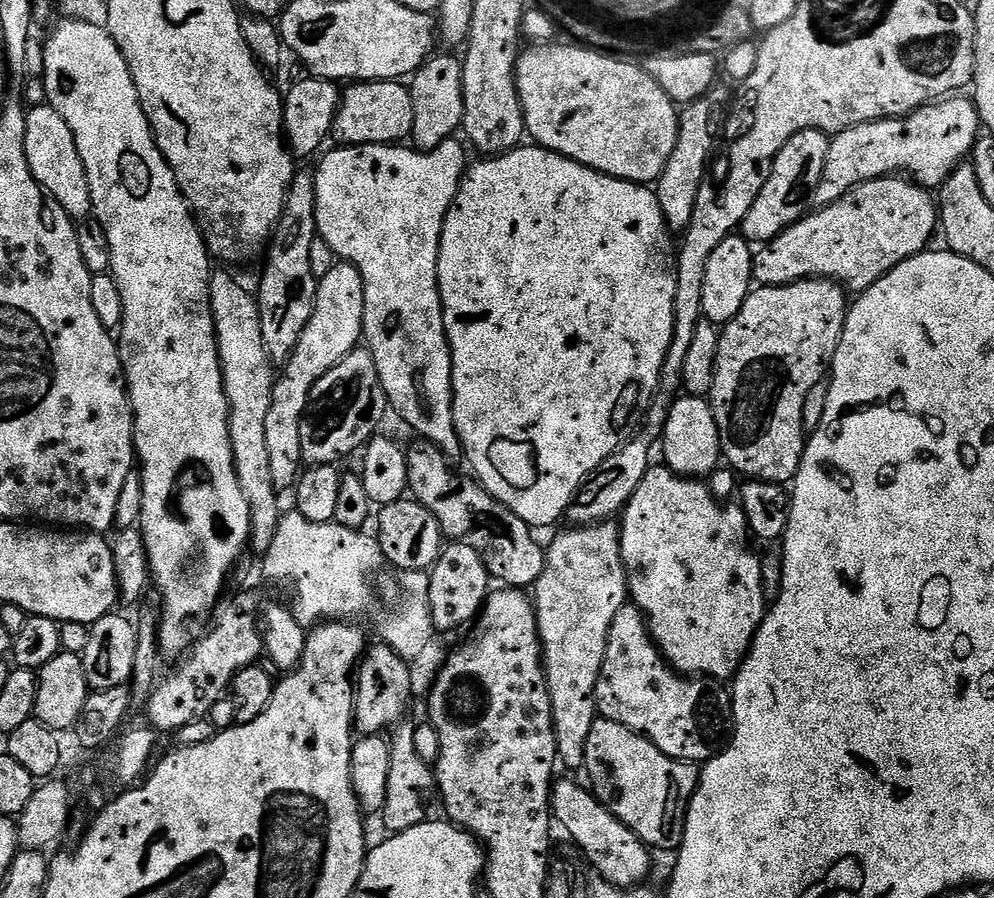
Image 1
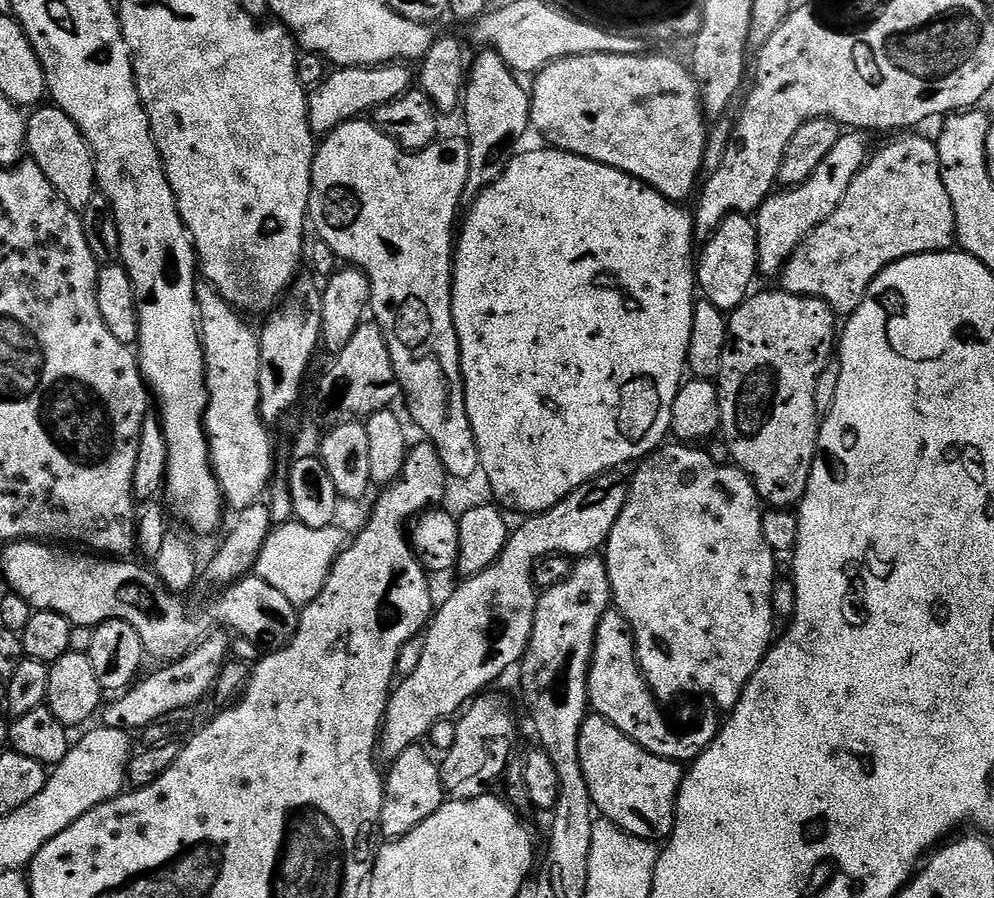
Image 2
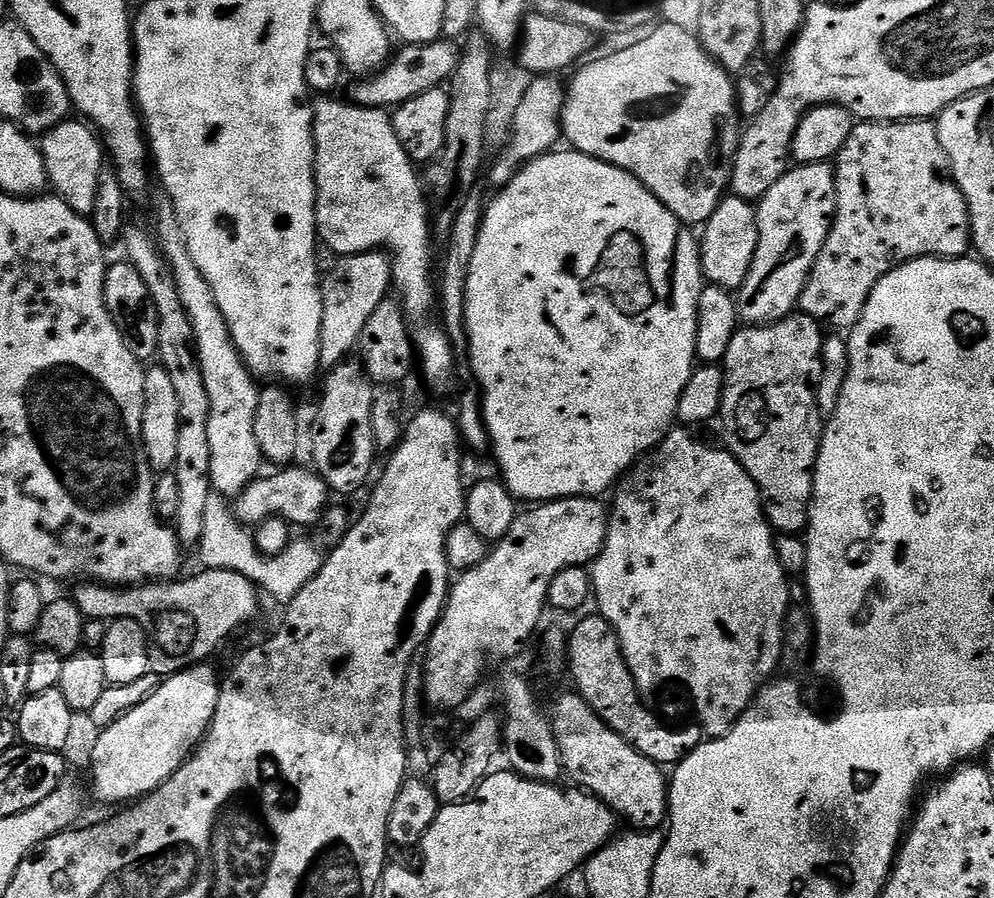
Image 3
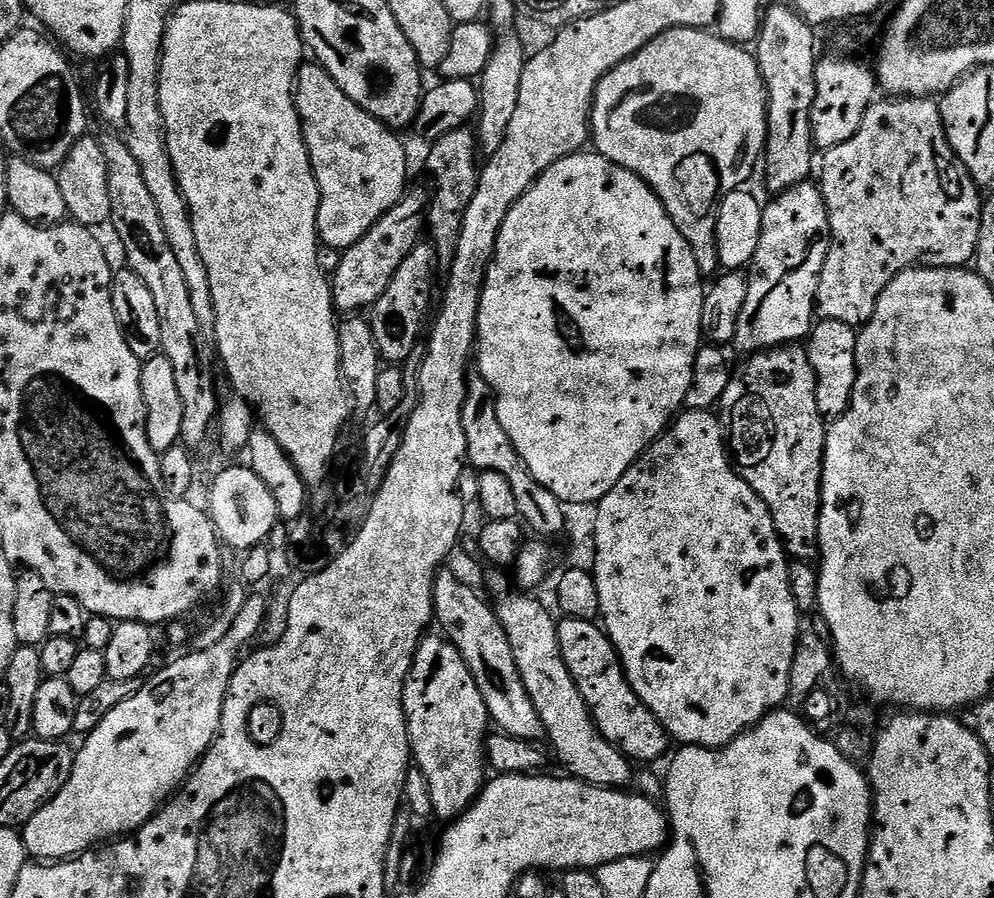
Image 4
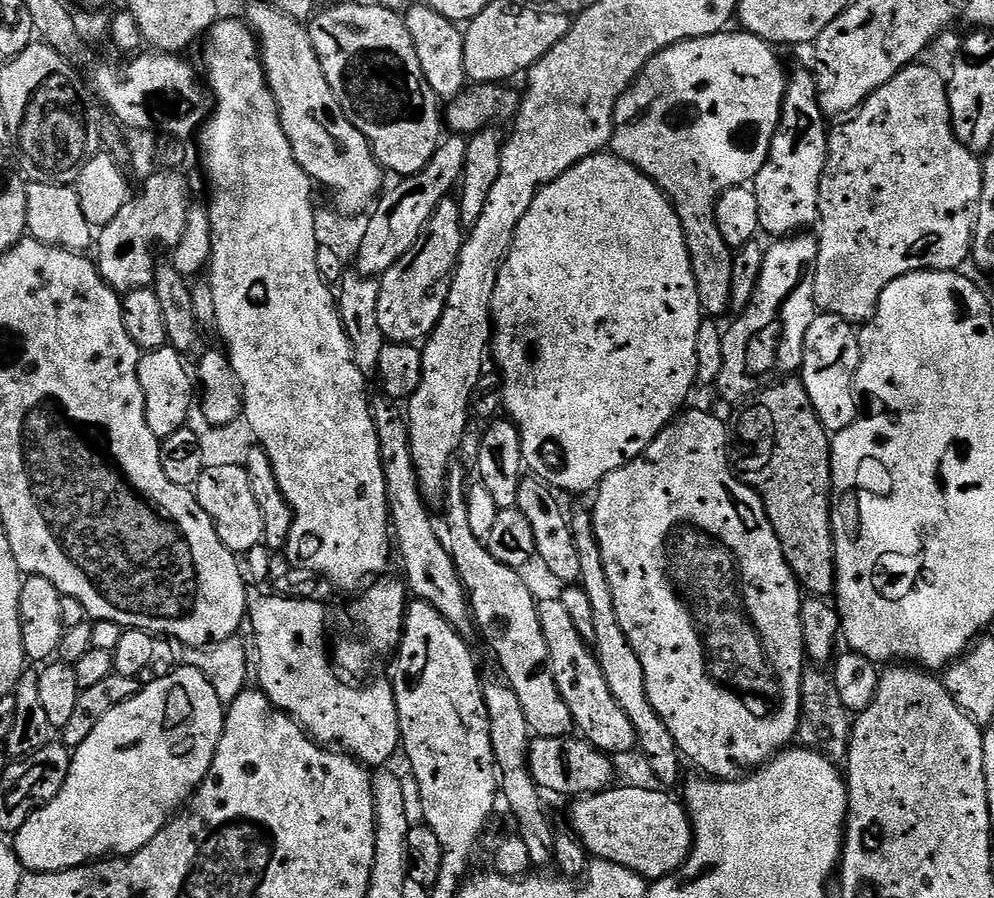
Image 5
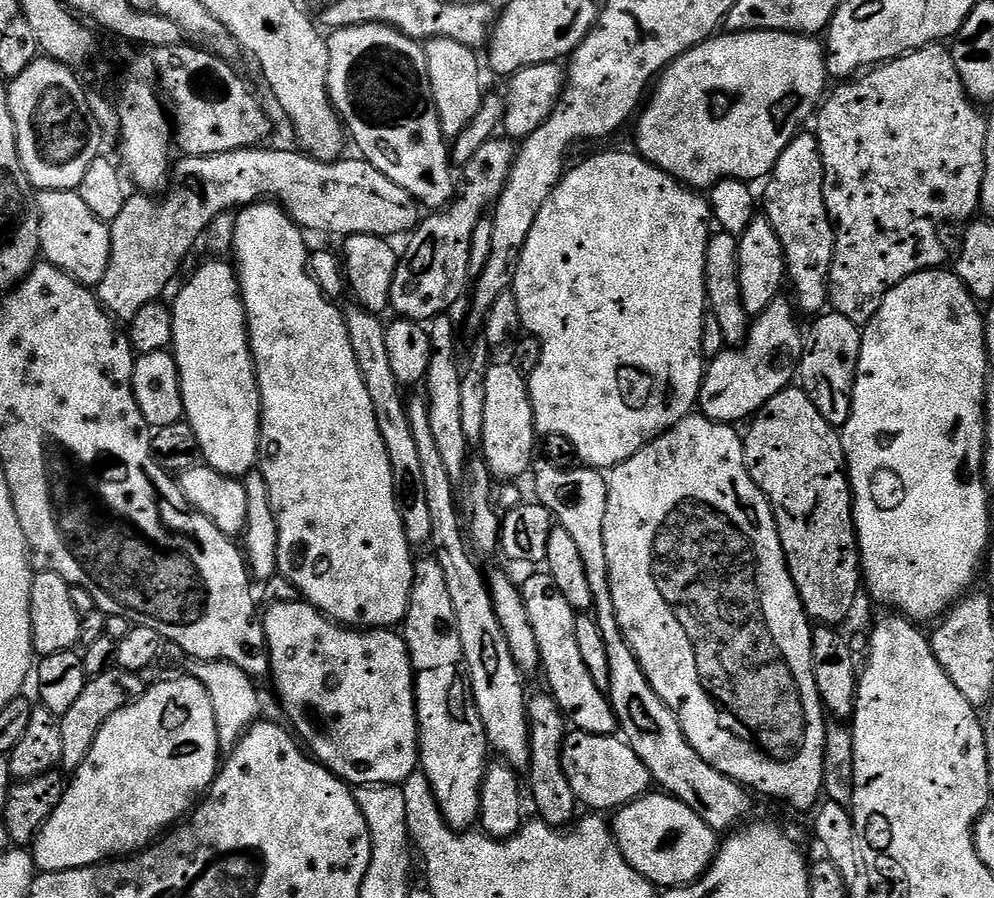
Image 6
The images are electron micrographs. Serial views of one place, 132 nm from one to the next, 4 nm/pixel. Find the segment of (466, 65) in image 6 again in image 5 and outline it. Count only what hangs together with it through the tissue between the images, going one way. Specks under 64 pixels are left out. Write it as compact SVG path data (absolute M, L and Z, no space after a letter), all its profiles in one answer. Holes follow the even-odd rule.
M416 2L416 5L410 8L403 13L404 25L406 30L410 30L410 42L414 42L414 50L418 50L418 62L422 62L422 74L426 74L426 82L430 82L430 90L434 90L434 94L440 97L441 101L453 100L469 83L464 61L464 33L461 25L438 14L438 10L422 2Z

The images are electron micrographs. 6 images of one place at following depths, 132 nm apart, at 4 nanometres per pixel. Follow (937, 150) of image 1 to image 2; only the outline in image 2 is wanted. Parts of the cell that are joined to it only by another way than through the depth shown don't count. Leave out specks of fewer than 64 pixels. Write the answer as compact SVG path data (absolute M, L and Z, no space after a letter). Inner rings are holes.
M852 130L842 134L838 142L834 142L834 150L822 158L818 170L806 178L796 188L784 188L773 191L772 195L764 201L763 206L755 213L756 237L758 238L758 262L756 267L759 275L779 277L784 271L786 262L794 254L794 250L802 241L813 232L842 202L850 182L868 163L870 147L869 137L863 131Z

